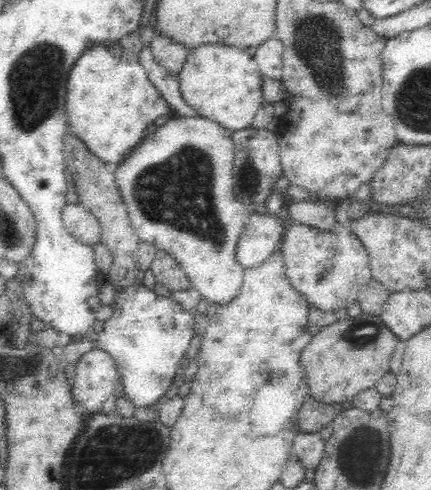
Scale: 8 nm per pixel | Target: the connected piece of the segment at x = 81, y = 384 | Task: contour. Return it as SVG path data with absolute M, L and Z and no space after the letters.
M95 346L79 358L71 394L76 403L85 406L86 413L97 413L105 401L115 396L113 390L119 379L115 359Z

